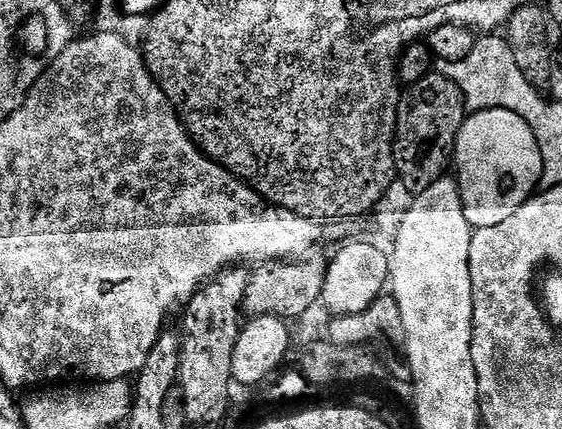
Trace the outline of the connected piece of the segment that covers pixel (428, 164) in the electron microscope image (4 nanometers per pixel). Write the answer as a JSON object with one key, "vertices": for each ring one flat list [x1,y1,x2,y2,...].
{"vertices":[[438,73,423,77,423,81,412,84,408,91,409,95,402,94,399,99,393,156,397,166,396,178,410,195,416,195,425,191,433,182,439,181,450,170,451,160,457,149,457,134,460,133,461,126,467,118,467,106,461,96,459,85]]}

